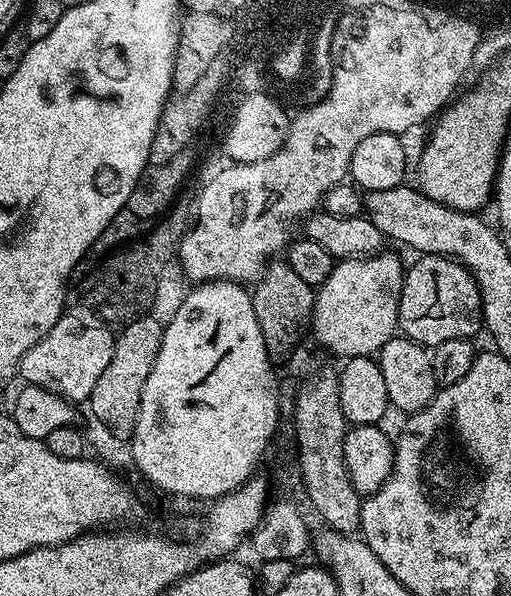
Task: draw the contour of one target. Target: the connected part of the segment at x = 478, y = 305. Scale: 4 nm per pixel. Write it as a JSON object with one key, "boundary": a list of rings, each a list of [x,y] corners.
{"boundary":[[[424,254],[416,258],[413,264],[407,265],[398,314],[400,315],[398,328],[403,335],[418,344],[435,346],[442,342],[450,342],[454,338],[466,340],[475,337],[475,332],[481,331],[484,323],[484,304],[480,301],[480,287],[476,284],[476,277],[463,264],[443,254],[439,256]]]}

